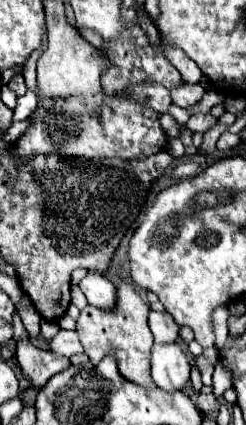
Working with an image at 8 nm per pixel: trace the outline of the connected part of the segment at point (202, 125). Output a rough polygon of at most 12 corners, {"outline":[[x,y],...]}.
{"outline":[[193,114],[187,128],[193,132],[207,132],[217,118],[211,114]]}

